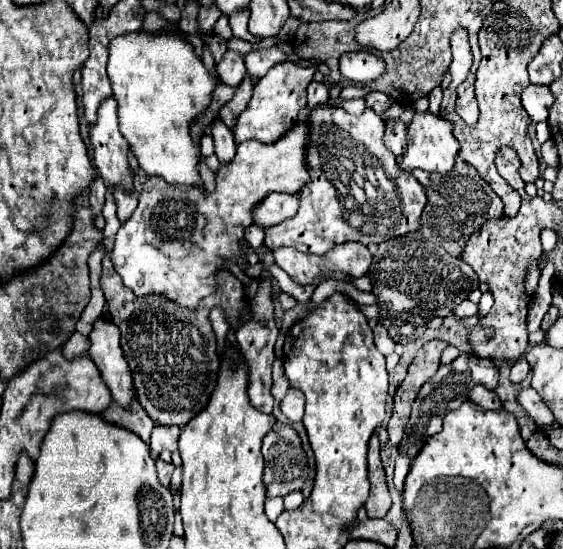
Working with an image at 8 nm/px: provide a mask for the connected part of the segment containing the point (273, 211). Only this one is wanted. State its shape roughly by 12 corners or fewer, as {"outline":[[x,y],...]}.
{"outline":[[270,193],[254,223],[270,227],[296,215],[300,195]]}

